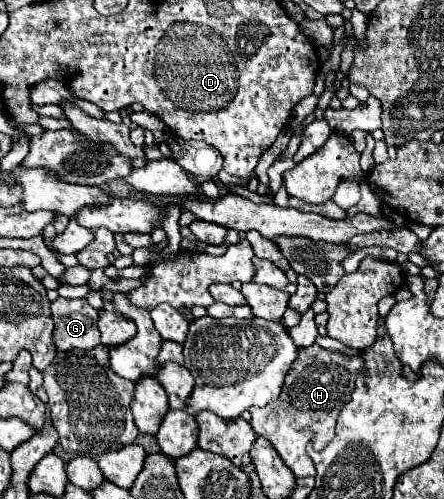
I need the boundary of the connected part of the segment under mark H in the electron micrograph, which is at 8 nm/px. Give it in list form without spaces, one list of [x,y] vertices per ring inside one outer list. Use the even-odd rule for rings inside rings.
[[[317,343],[301,347],[297,361],[291,365],[285,375],[281,395],[265,407],[249,409],[253,419],[251,427],[257,435],[269,439],[287,467],[295,477],[307,477],[315,473],[315,465],[309,459],[305,445],[311,441],[315,450],[322,450],[335,436],[335,423],[341,413],[341,407],[351,401],[357,375],[365,369],[361,355],[343,355],[319,347]]]

